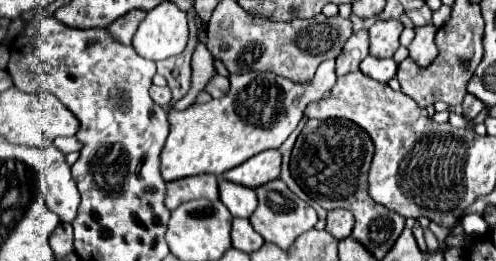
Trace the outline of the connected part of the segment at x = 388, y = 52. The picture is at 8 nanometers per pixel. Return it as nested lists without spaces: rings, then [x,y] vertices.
[[[379,20],[369,28],[371,56],[375,58],[393,58],[399,48],[399,34],[403,24],[399,20]]]

